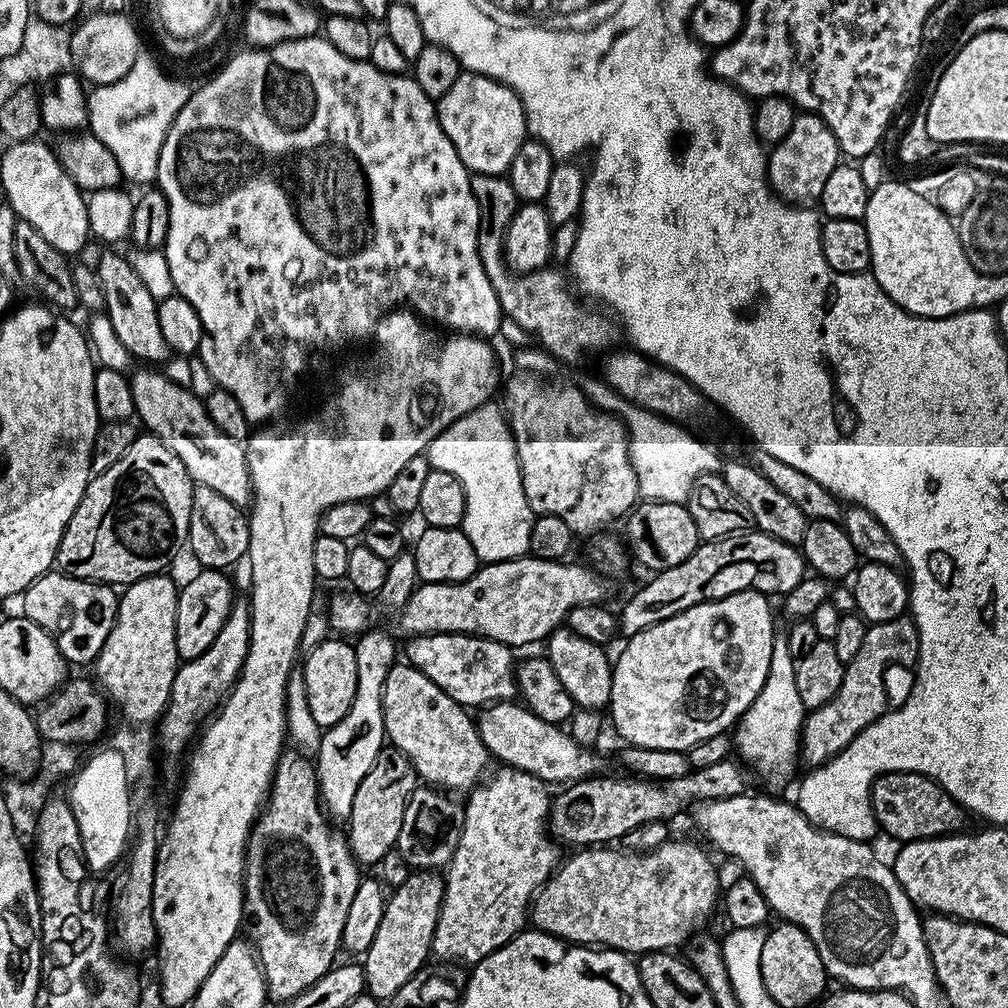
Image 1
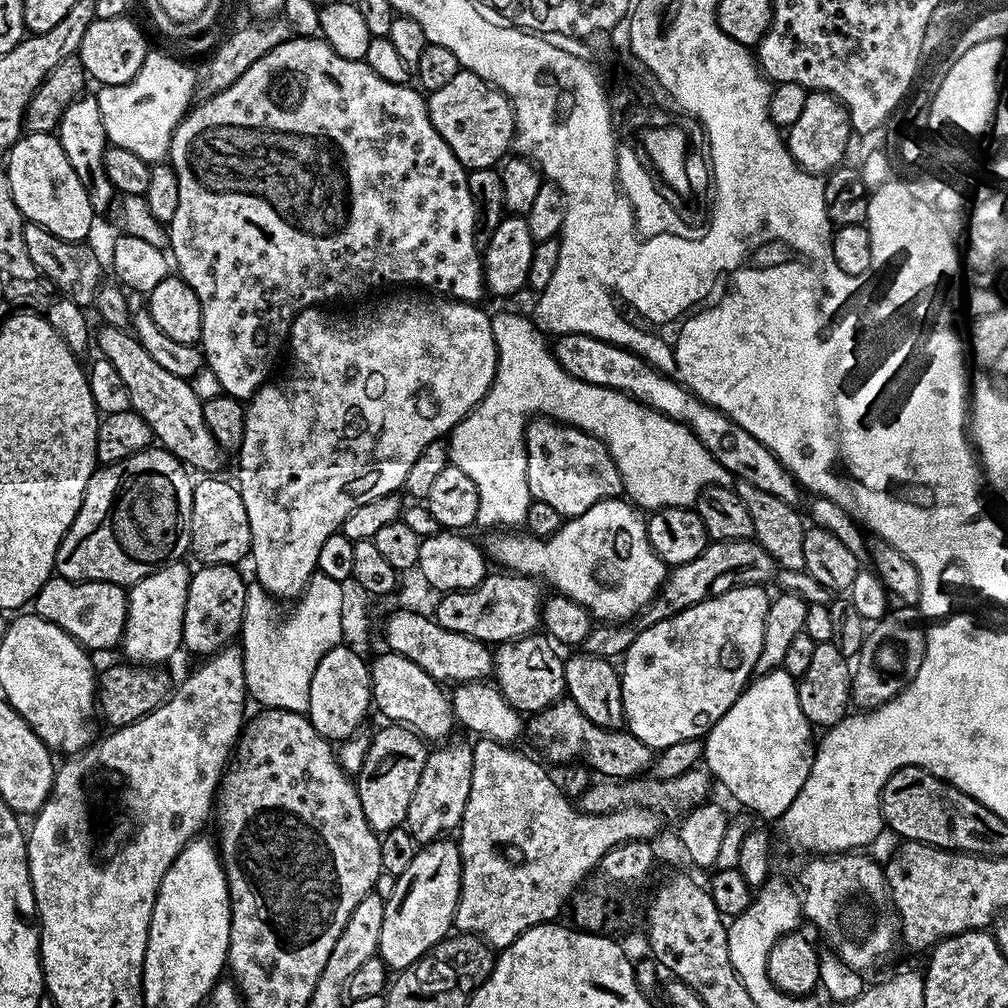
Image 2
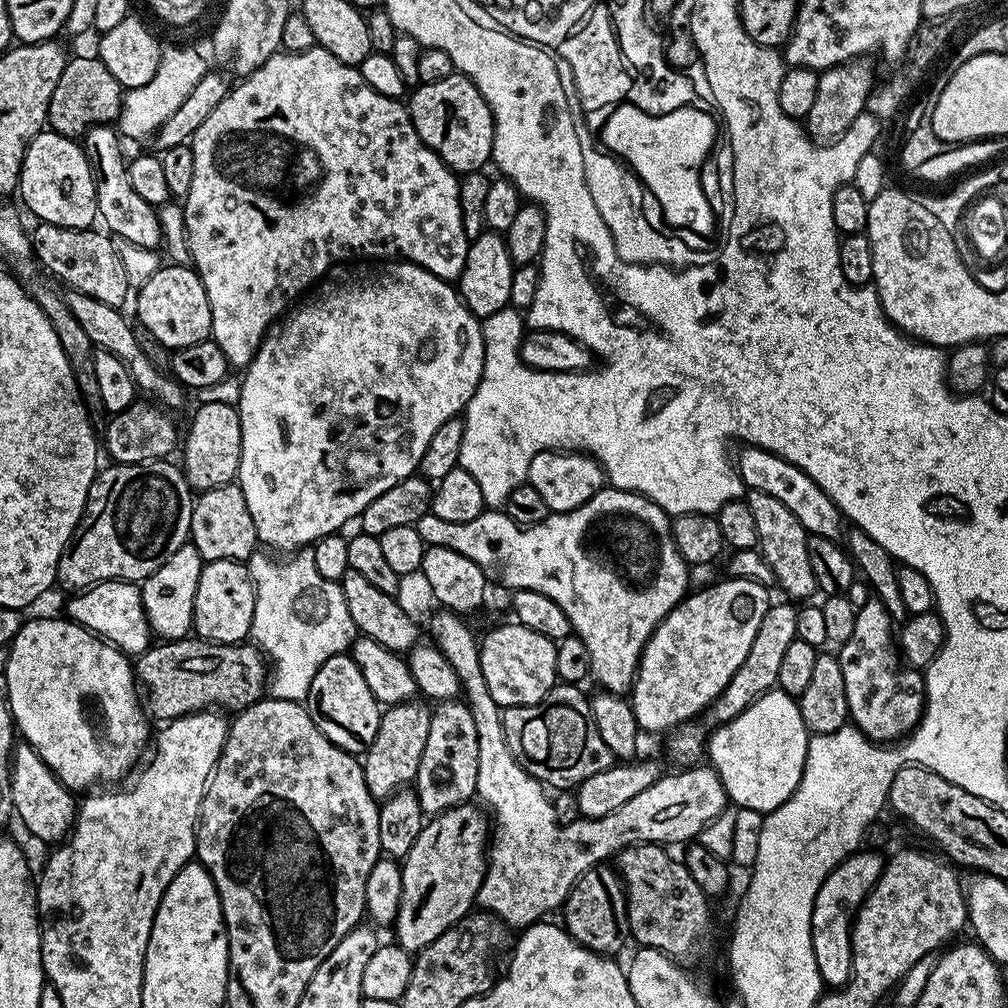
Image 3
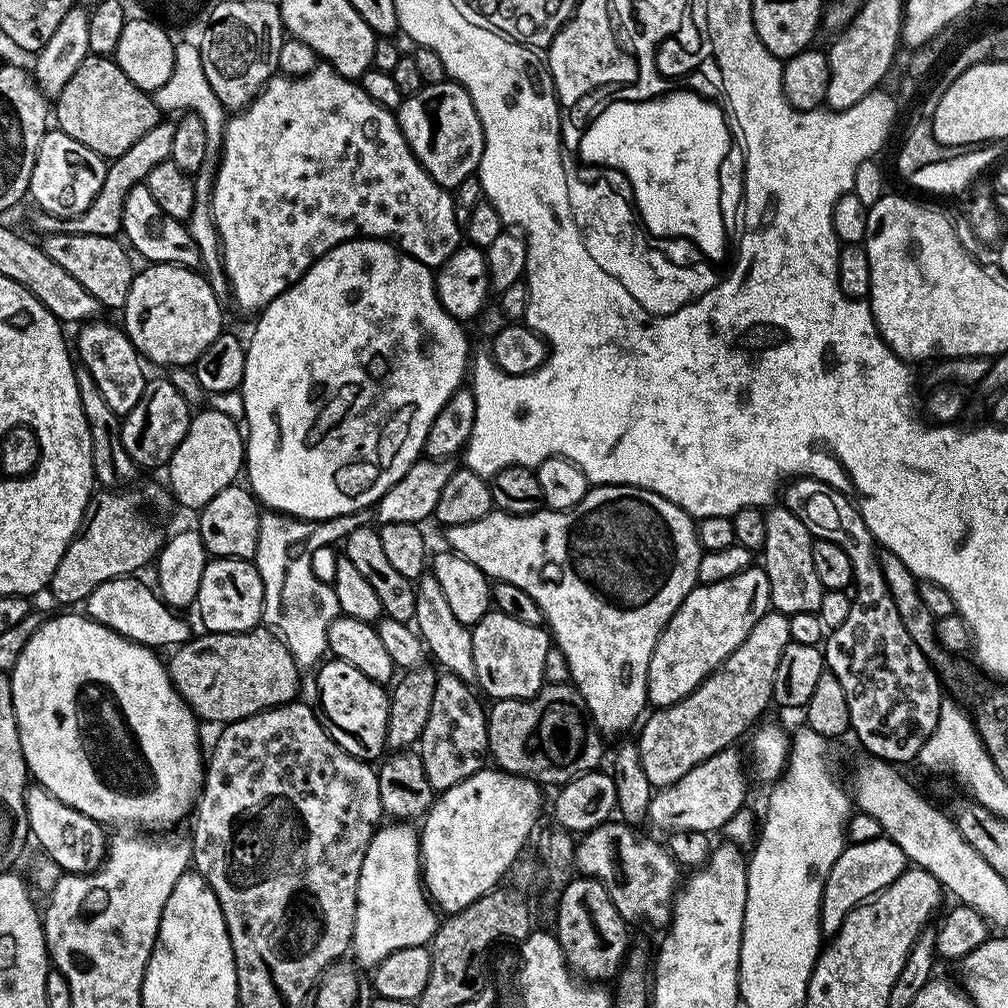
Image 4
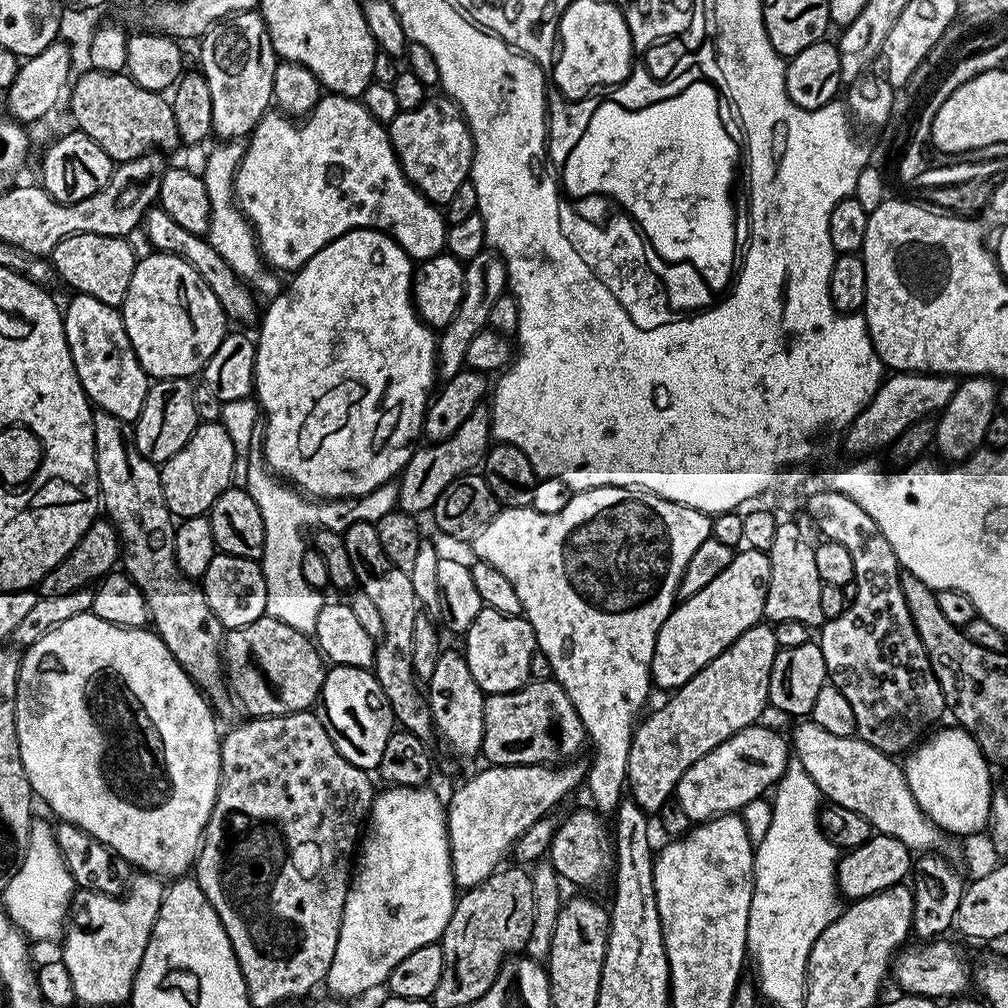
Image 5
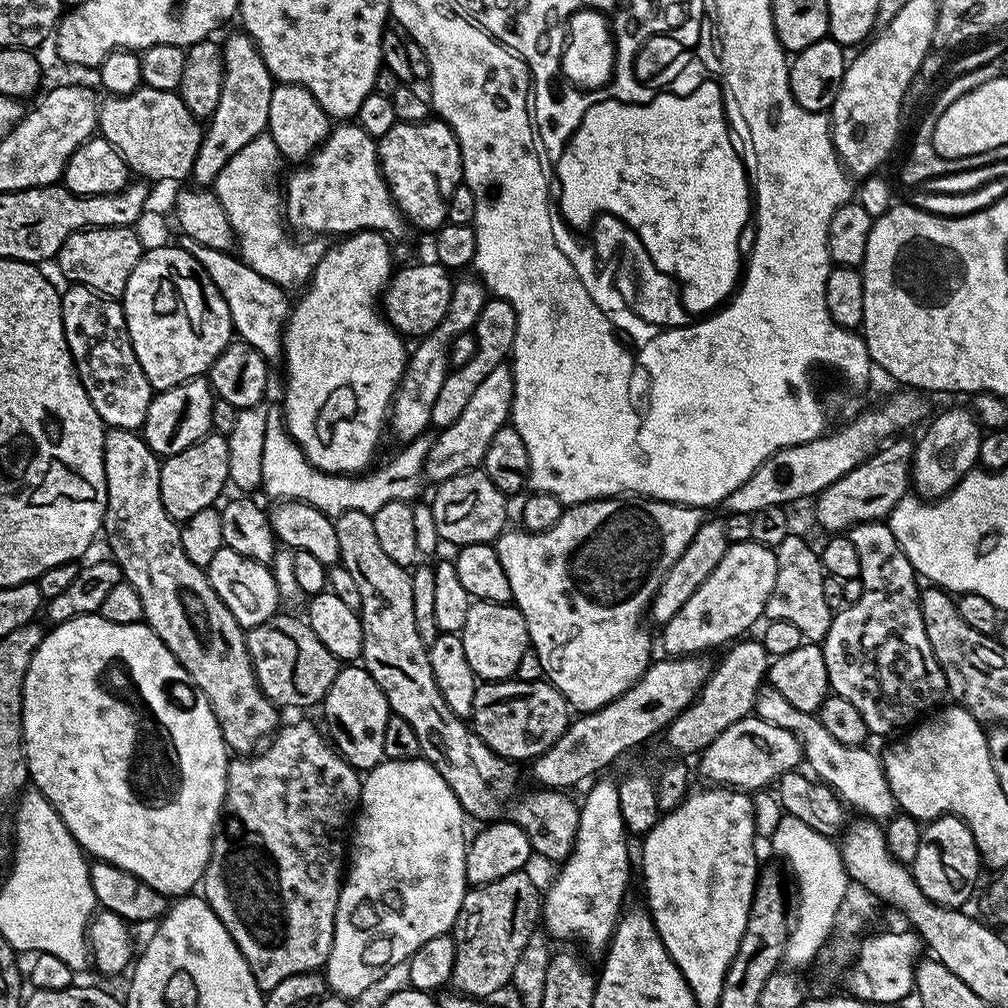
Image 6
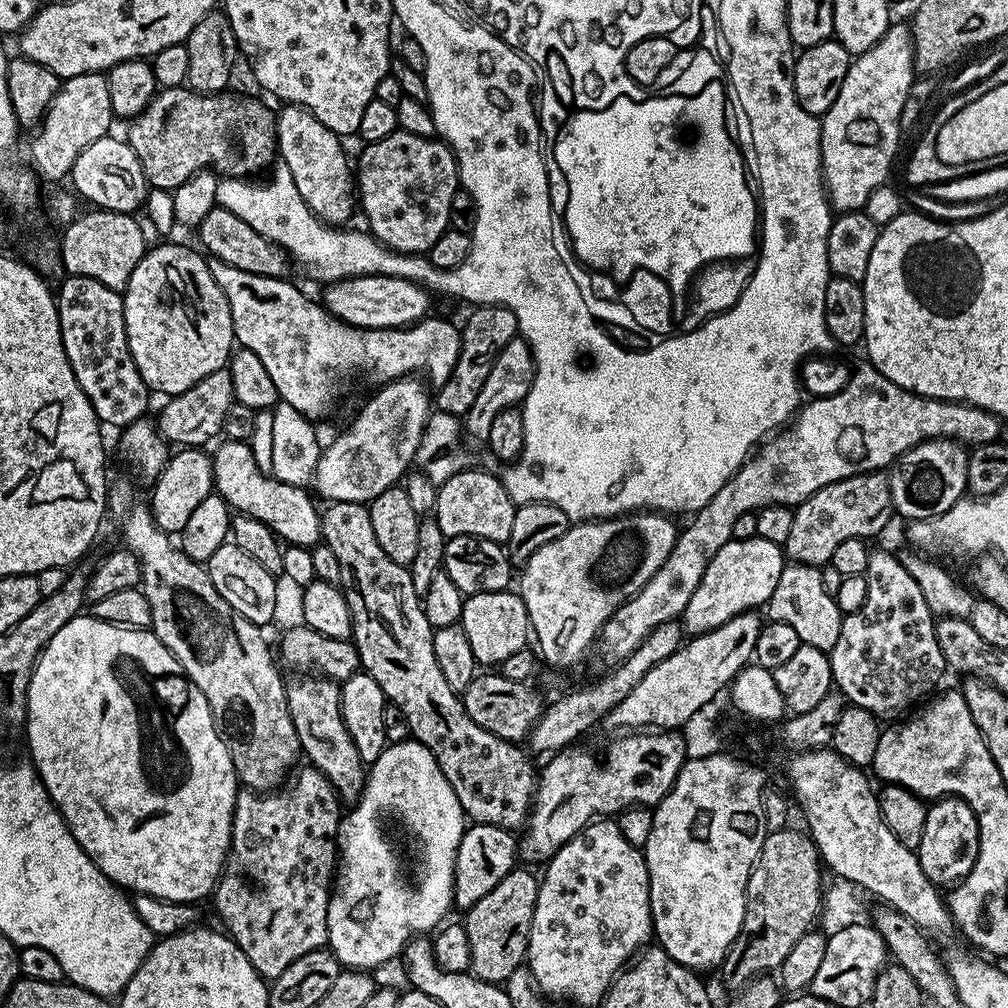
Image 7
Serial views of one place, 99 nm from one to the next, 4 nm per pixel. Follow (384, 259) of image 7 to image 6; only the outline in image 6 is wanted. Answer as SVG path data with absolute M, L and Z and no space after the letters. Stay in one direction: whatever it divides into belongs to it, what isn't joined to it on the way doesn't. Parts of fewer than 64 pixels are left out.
M267 134L254 138L246 146L242 146L242 150L238 150L238 154L234 154L234 158L226 162L226 166L222 166L214 191L230 218L239 247L248 251L243 253L244 263L265 273L268 280L279 288L299 289L312 279L312 271L324 257L326 244L320 238L308 238L305 239L308 240L305 244L299 244L288 237L290 232L282 211L282 188L281 185L280 188L276 185L279 163L281 161L274 146L274 138Z

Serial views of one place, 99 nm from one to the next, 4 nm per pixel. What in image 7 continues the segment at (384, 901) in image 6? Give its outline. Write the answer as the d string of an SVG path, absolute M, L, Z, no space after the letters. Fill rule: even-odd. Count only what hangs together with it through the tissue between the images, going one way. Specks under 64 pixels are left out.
M415 738L389 743L382 750L382 754L371 764L366 772L366 783L364 791L360 793L355 801L352 813L345 815L341 819L338 826L338 834L336 835L336 846L338 849L338 867L334 873L334 883L332 886L332 896L328 900L328 943L327 947L336 955L338 962L348 970L373 970L380 964L387 964L395 961L401 955L401 952L408 944L412 937L421 934L431 933L433 930L439 929L445 923L448 911L453 911L452 887L454 886L454 862L456 861L456 851L460 845L460 840L464 836L466 827L466 817L462 806L458 802L458 794L454 794L454 790L450 786L450 782L446 782L446 778L442 774L442 770L438 766L438 762L434 758L434 754ZM384 816L397 816L414 835L420 839L420 873L416 876L416 885L412 885L410 881L404 877L404 872L400 869L400 860L396 857L396 852L392 849L390 841L384 837L384 828L380 823L383 822Z

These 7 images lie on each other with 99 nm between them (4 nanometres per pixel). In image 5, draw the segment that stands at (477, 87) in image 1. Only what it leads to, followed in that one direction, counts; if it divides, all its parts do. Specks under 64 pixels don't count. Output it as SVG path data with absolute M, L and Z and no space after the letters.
M439 95L433 100L425 98L422 106L414 110L400 111L387 130L404 177L433 204L446 206L458 186L470 179L474 149L472 132L460 114L460 107L447 95Z

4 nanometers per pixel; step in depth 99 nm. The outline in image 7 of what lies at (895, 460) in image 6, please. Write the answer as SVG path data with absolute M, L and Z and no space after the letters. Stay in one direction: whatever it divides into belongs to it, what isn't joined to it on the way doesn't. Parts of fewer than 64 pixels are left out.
M883 471L863 472L830 482L830 486L822 486L822 490L795 505L794 523L782 551L789 561L823 566L831 561L834 549L846 538L873 538L891 520L894 509L887 475Z

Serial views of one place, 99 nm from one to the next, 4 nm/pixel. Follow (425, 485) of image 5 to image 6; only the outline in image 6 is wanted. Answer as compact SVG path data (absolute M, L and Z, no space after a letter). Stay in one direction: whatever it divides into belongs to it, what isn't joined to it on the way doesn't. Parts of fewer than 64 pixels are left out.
M507 363L494 366L494 371L478 386L478 391L470 397L470 402L462 409L462 414L450 426L439 429L437 440L433 439L424 463L424 476L439 486L445 480L463 472L479 469L486 458L486 450L498 430L509 423L512 414L515 378Z

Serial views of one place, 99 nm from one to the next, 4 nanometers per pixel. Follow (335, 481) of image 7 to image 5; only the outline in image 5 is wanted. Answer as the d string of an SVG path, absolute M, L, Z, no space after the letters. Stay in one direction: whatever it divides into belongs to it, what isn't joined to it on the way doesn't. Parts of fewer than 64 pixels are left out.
M485 250L474 254L464 264L464 293L458 306L458 314L442 329L438 336L438 351L436 362L438 376L441 381L454 378L465 367L468 359L468 347L474 339L474 334L488 327L490 310L499 296L505 295L508 287L508 275L504 259L495 250Z

